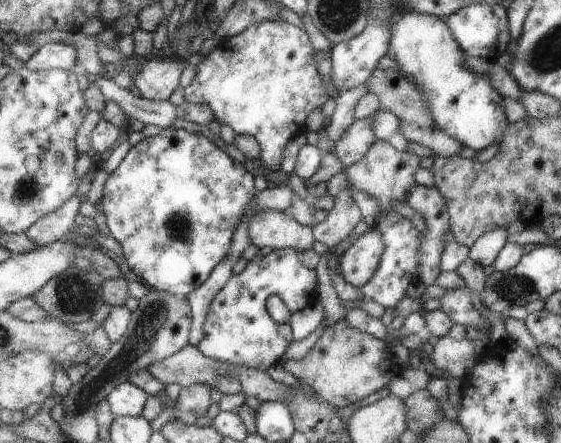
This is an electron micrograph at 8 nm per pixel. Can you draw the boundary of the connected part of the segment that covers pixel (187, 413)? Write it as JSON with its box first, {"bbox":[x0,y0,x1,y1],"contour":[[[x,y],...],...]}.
{"bbox":[177,383,212,425],"contour":[[[194,383],[180,389],[177,415],[182,423],[194,425],[196,419],[206,414],[208,406],[212,403],[210,389],[206,383]]]}

